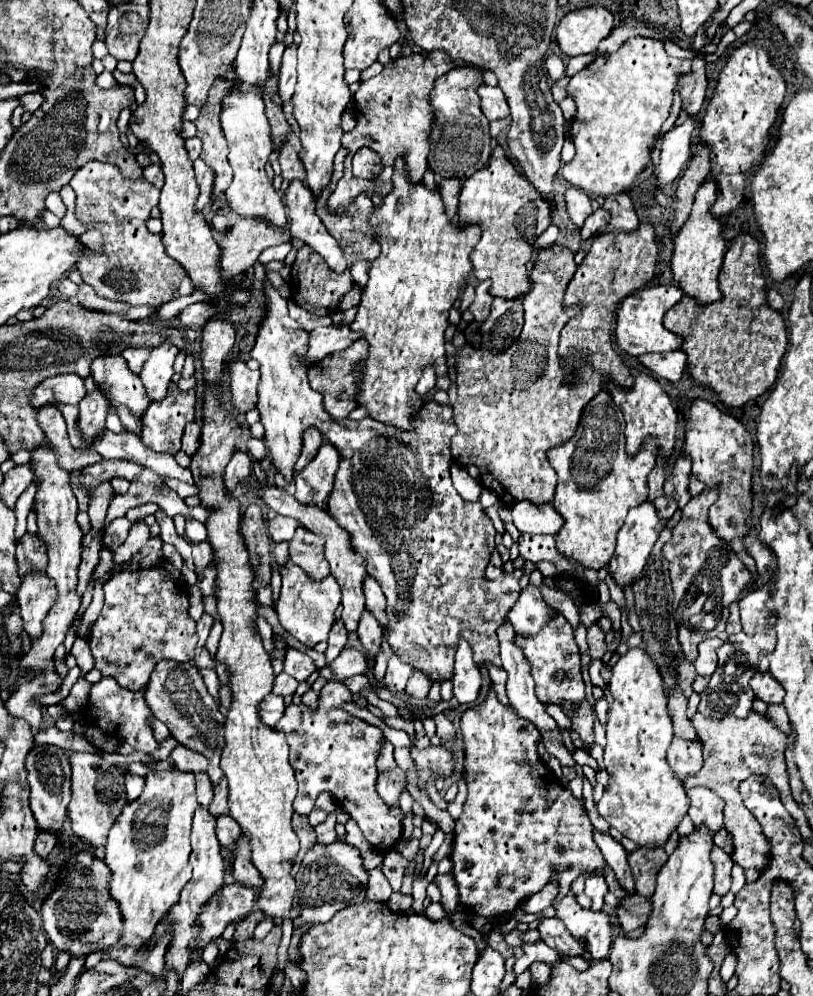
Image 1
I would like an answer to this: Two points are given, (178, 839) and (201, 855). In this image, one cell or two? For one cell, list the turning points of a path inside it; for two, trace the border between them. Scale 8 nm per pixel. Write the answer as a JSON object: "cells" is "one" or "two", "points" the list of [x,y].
{"cells":"two","points":[[175,903],[179,903],[181,891],[190,882],[192,875],[189,857],[192,851],[190,836],[193,815],[197,808],[195,788]]}

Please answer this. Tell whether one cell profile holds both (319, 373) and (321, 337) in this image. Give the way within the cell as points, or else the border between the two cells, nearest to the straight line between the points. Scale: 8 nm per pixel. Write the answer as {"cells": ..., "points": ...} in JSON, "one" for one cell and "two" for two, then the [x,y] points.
{"cells":"two","points":[[308,367],[321,362],[326,356],[334,352],[345,350],[361,337]]}

